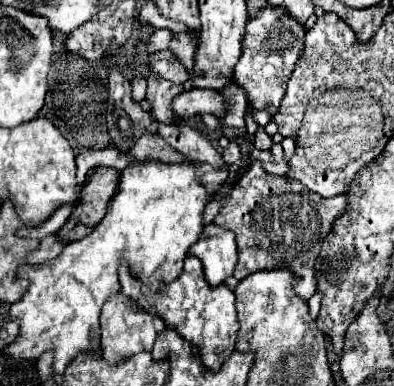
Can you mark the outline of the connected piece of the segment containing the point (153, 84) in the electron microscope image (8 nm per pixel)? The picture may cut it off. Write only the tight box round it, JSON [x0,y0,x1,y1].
[146,75,184,123]

